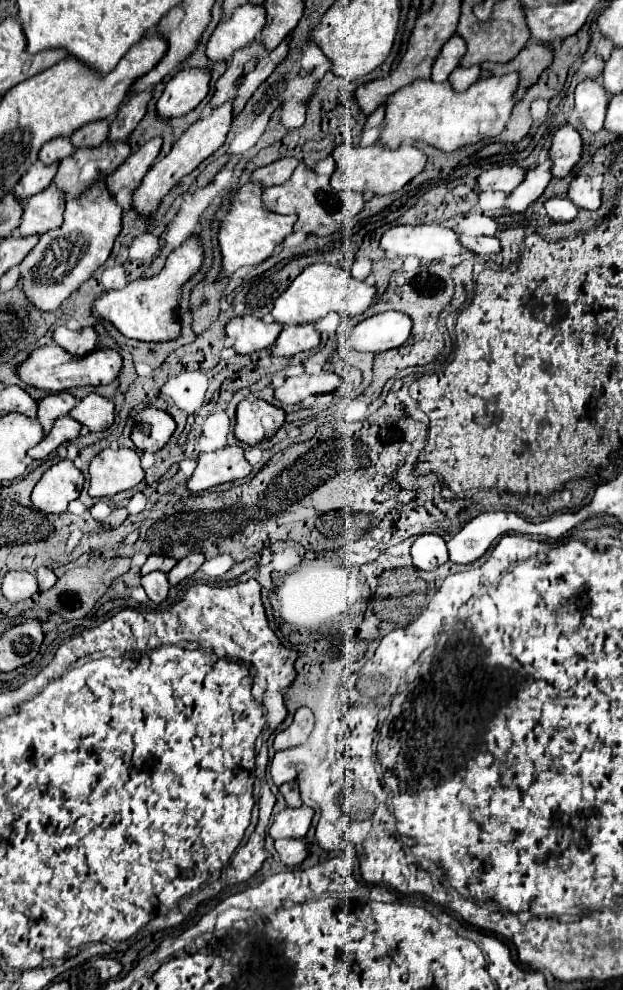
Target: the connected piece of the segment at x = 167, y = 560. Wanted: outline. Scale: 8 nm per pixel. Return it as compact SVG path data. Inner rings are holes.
M152 555L148 557L148 561L144 563L142 567L142 575L148 575L152 571L164 571L164 573L170 573L170 569L176 565L178 561L172 559L172 557L158 557L158 555Z

